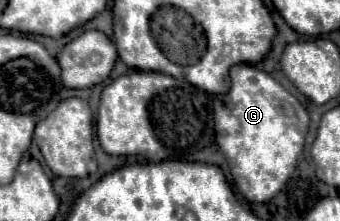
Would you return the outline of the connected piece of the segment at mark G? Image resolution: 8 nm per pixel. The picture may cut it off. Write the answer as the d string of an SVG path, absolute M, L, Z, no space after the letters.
M239 63L231 67L231 89L225 95L213 97L213 119L215 119L215 141L223 151L231 177L239 189L239 193L251 203L267 203L279 191L283 190L291 173L297 167L297 159L305 145L305 135L309 127L309 115L305 107L283 89L271 75L259 71L249 63Z

